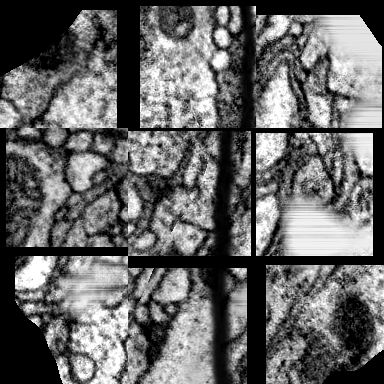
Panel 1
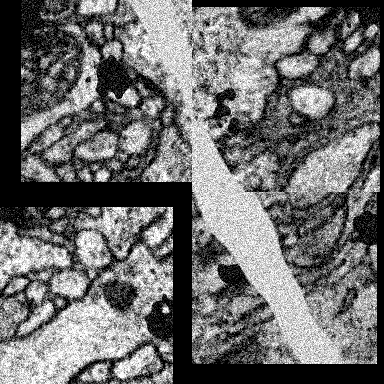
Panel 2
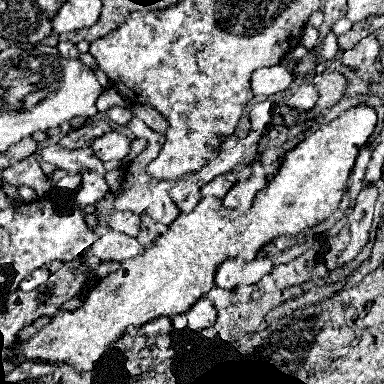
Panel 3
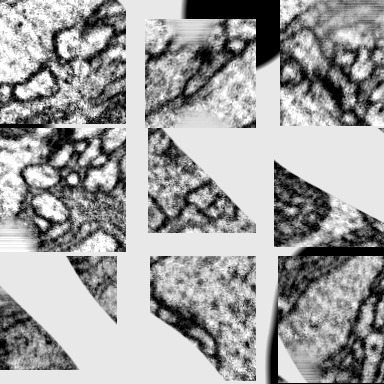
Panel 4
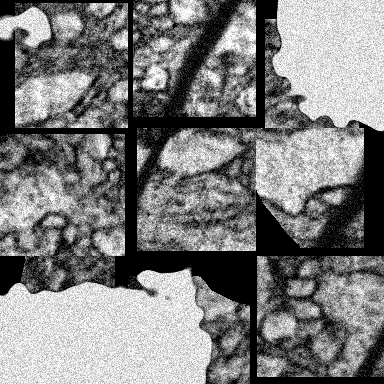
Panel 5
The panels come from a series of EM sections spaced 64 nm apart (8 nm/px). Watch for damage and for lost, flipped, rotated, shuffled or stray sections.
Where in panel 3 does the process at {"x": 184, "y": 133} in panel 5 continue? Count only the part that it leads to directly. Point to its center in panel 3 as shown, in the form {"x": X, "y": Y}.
{"x": 234, "y": 274}

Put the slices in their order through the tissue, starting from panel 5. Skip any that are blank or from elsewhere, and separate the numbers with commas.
5, 1, 2, 4, 3

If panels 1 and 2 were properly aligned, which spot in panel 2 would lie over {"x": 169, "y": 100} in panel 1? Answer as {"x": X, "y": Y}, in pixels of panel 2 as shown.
{"x": 214, "y": 72}

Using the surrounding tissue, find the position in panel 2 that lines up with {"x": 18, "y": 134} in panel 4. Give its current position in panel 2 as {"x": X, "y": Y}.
{"x": 271, "y": 21}

